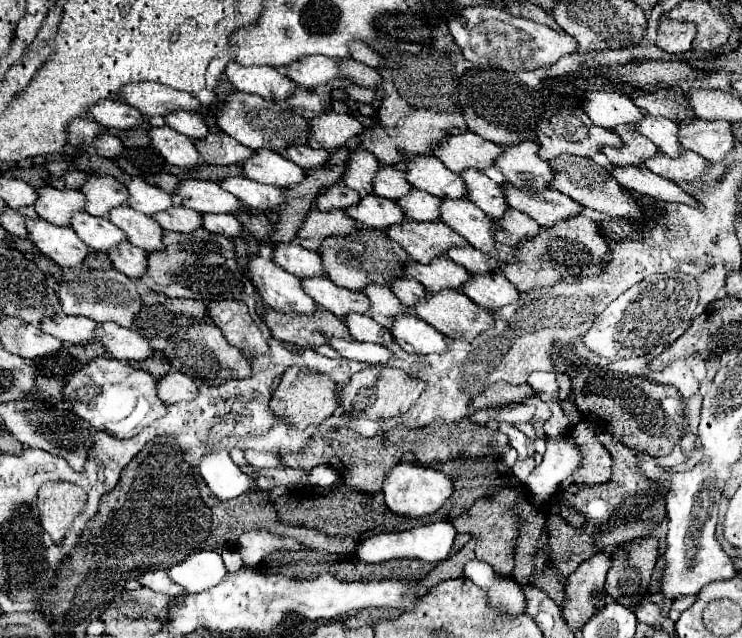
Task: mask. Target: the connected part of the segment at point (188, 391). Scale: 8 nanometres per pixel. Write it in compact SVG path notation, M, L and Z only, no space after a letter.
M169 371L157 379L157 395L163 403L179 403L197 397L197 385L179 371Z

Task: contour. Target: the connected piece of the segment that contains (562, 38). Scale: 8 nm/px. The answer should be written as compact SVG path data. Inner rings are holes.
M487 5L463 7L459 15L453 15L447 21L447 27L453 41L459 45L461 55L467 61L483 67L499 67L505 71L517 71L517 69L533 71L545 65L553 65L565 53L577 51L573 37L569 37L567 33L553 31L547 25L523 17L513 17L505 9L495 9Z

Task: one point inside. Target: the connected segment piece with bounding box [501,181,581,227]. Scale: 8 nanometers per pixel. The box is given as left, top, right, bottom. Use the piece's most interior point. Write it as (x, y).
(547, 206)

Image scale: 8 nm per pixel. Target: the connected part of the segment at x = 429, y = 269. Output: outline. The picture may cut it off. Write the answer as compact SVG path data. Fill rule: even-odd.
M437 257L435 261L429 261L425 265L413 261L409 269L405 269L413 279L417 279L425 289L439 291L439 289L461 289L465 281L469 281L469 271L447 257Z

